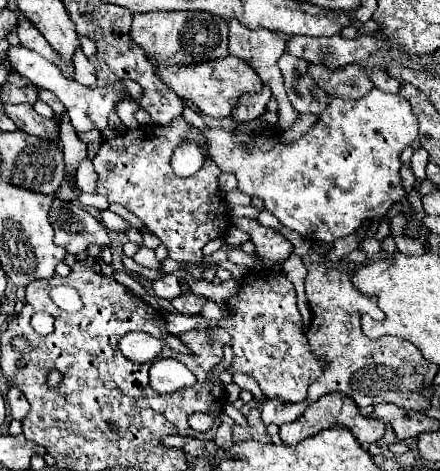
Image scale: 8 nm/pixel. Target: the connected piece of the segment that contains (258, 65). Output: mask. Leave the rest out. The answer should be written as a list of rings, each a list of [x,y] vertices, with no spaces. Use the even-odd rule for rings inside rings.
[[[237,20],[229,22],[229,54],[245,60],[259,74],[259,78],[271,88],[272,96],[275,96],[279,102],[279,128],[289,130],[293,126],[293,122],[299,118],[299,112],[291,106],[291,102],[287,100],[287,94],[283,90],[281,70],[277,66],[277,60],[283,54],[283,50],[285,50],[285,40],[281,36],[277,36],[269,30],[247,30]]]

